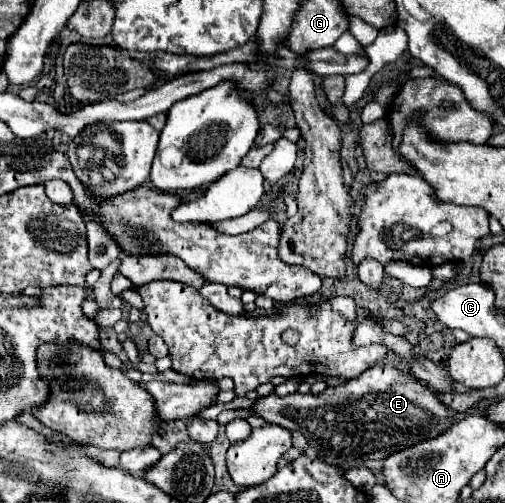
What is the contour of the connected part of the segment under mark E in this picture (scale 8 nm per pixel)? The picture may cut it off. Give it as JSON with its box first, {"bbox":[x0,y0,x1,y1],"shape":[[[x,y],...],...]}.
{"bbox":[250,364,454,468],"shape":[[[376,364],[340,386],[328,386],[322,394],[270,394],[258,398],[250,410],[270,424],[304,434],[322,462],[340,468],[358,466],[358,460],[384,460],[394,450],[434,438],[454,424],[450,410],[438,402],[430,388],[410,374],[398,372],[392,364]]]}

